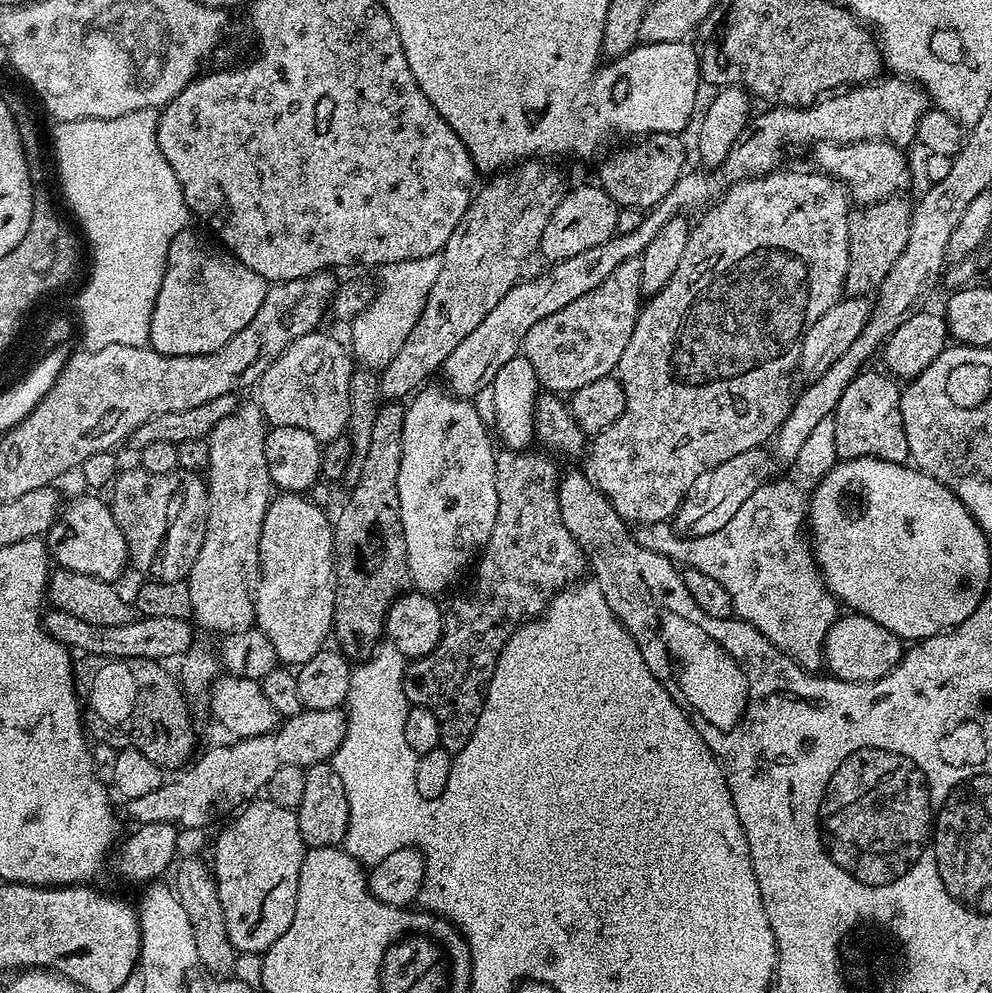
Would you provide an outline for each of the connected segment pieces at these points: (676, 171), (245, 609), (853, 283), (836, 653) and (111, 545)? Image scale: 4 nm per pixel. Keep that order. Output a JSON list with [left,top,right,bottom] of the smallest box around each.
[[597,132,686,210],[186,402,270,634],[844,198,912,296],[822,614,906,686],[48,495,130,582]]

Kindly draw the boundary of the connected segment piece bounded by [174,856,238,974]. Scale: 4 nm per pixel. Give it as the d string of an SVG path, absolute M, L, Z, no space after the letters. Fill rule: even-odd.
M188 856L180 865L177 863L176 884L174 891L182 902L182 910L186 910L186 918L190 918L190 926L194 932L194 942L198 946L198 958L213 974L228 974L236 964L238 953L228 941L225 919L222 918L222 906L218 902L216 881L209 867L196 856Z

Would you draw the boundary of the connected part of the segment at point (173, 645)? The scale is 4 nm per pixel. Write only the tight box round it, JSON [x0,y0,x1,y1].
[42,608,193,662]

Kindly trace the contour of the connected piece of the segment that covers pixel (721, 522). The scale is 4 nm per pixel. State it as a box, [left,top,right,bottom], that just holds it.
[674,446,773,536]

